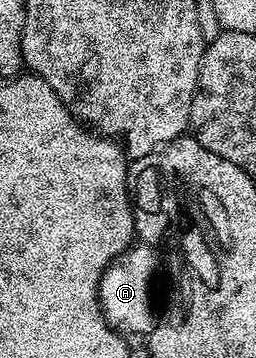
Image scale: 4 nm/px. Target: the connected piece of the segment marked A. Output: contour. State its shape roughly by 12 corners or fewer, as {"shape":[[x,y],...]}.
{"shape":[[137,242],[115,258],[99,303],[116,332],[155,327],[158,251]]}

